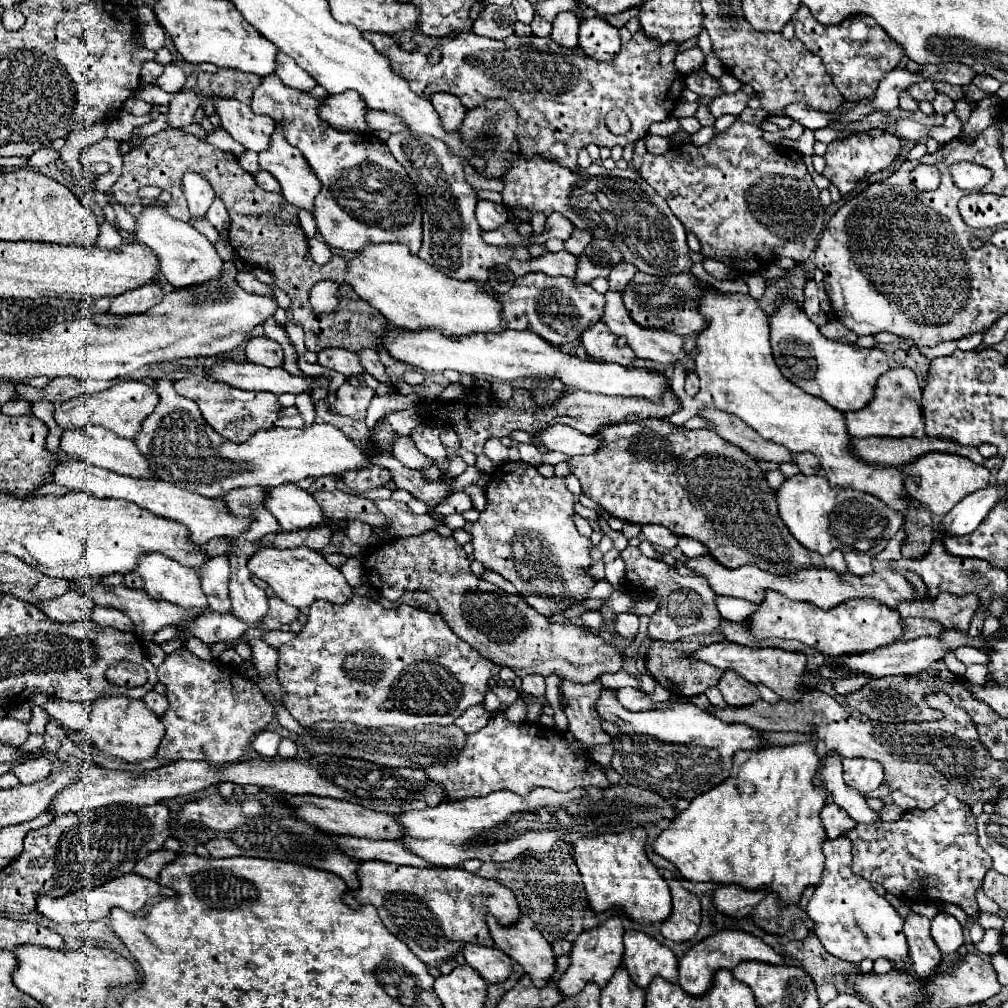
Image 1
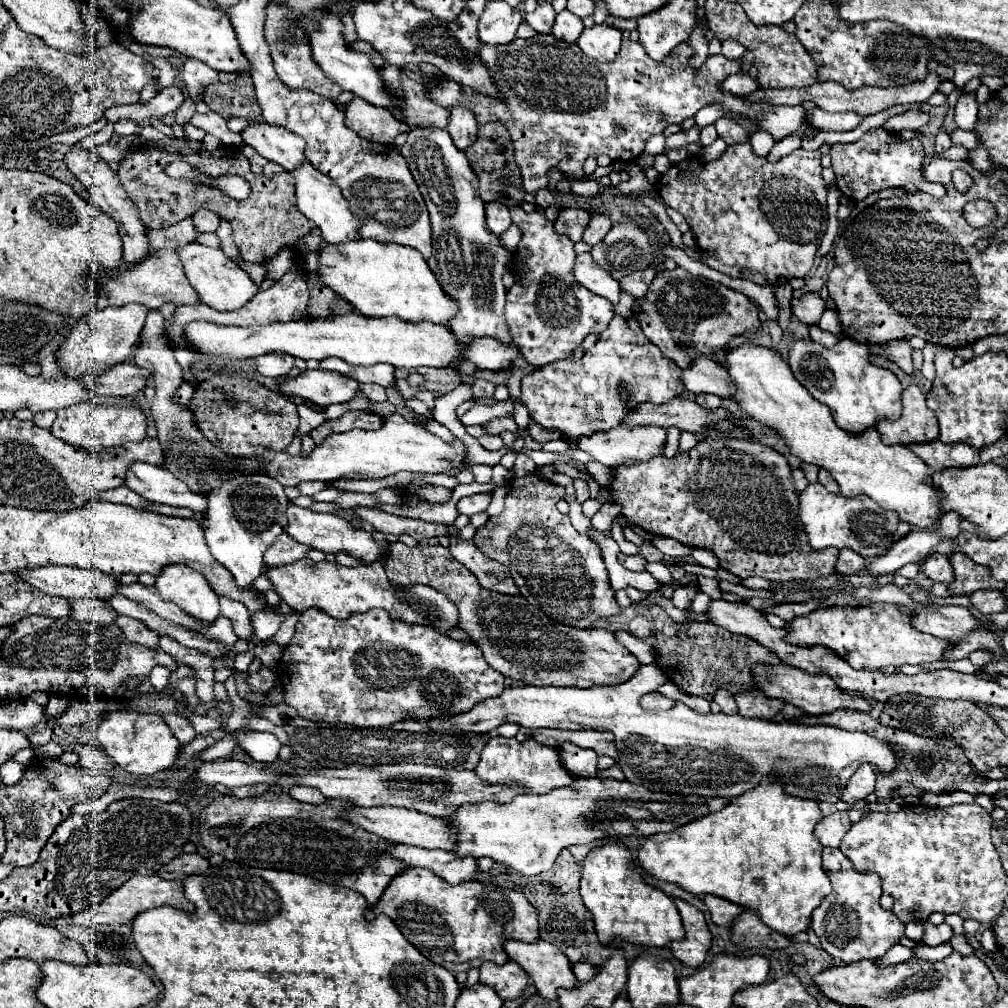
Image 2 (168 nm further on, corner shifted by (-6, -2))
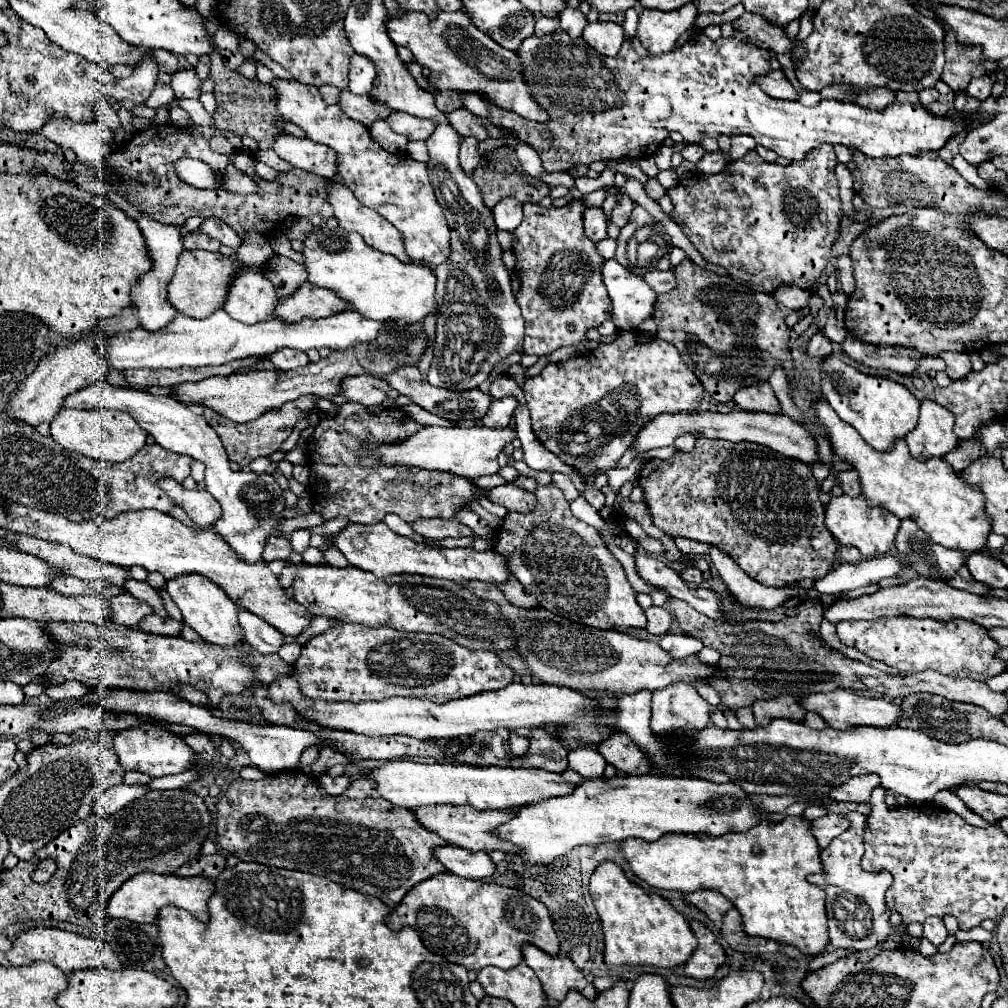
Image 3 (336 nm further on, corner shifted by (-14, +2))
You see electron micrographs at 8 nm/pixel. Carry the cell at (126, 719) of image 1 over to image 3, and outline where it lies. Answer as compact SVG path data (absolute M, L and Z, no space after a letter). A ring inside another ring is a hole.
M150 721L144 725L114 733L114 749L118 753L120 765L126 771L142 771L152 777L164 777L164 775L186 771L190 767L190 761L194 755L192 747L188 747L180 735L172 733L170 729L166 729L158 723L150 723Z

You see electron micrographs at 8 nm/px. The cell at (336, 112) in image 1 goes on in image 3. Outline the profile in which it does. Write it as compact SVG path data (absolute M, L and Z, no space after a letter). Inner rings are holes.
M392 111L386 117L386 123L392 127L394 133L404 135L410 141L424 141L426 137L430 137L432 129L434 129L434 121L432 119L420 119L420 117L412 117L408 113L400 113L400 111Z

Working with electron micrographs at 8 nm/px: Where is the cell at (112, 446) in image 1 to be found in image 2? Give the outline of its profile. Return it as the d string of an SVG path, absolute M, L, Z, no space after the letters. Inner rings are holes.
M136 461L126 471L126 487L152 503L186 507L196 515L206 515L206 497L190 491L186 483L164 467Z

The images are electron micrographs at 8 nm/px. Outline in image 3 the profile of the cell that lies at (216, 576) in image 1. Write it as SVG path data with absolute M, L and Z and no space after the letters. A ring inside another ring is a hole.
M238 607L238 621L244 633L244 641L260 653L276 653L284 645L284 635L278 633L272 625L256 617L254 613Z

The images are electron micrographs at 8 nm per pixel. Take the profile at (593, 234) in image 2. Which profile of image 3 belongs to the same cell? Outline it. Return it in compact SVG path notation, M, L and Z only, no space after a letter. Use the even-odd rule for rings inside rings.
M624 195L624 197L618 201L618 205L612 209L610 223L612 223L612 225L616 225L616 227L624 227L624 225L626 225L626 221L628 221L628 217L631 216L633 207L634 203L632 199Z

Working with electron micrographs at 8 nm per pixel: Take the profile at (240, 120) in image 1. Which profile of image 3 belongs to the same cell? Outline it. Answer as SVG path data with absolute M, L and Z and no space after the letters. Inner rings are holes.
M278 133L274 137L272 149L278 153L278 157L298 169L320 175L324 179L336 177L336 155L324 143L314 143L306 137L300 139L290 133Z

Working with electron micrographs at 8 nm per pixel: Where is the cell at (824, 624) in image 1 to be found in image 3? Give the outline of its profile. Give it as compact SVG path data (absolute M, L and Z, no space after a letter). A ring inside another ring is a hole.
M910 615L880 617L874 621L838 621L836 635L842 645L854 647L870 659L884 661L898 671L938 671L950 677L966 677L978 673L982 679L994 677L1006 669L1006 663L996 659L998 645L988 637L986 629L966 619L918 619Z

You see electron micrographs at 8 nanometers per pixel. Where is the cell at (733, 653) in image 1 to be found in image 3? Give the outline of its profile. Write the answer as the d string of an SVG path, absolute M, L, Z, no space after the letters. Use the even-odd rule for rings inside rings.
M834 689L832 693L812 693L800 697L800 705L806 711L818 713L828 725L836 729L848 729L856 725L872 725L872 727L890 727L896 725L896 717L900 715L900 707L886 701L886 699L876 699L876 697L864 697L854 691L846 689Z

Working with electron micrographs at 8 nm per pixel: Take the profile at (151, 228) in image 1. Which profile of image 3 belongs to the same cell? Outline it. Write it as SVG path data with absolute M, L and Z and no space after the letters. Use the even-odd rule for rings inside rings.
M242 269L232 277L222 309L232 319L250 325L272 317L272 305L276 301L276 289L262 273Z

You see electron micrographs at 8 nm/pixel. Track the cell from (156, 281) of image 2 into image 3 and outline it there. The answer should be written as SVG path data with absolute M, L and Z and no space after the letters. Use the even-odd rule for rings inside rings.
M184 249L178 257L174 277L168 283L168 301L172 303L174 309L182 311L184 315L204 319L222 307L228 281L232 279L232 273L236 273L242 267L244 265L234 257L224 257L220 253L210 253L202 249L190 249L190 251Z

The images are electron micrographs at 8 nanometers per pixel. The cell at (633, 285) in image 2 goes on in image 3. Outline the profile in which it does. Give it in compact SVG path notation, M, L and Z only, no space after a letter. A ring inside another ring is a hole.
M668 269L668 271L652 271L652 273L646 273L644 275L644 281L656 291L656 293L668 293L674 289L676 285L676 279L674 279L674 273Z

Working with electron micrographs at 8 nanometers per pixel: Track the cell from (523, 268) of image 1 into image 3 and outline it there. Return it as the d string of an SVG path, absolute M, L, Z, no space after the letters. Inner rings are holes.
M606 259L602 263L602 279L614 305L612 321L618 329L638 329L646 317L652 317L656 293L642 277L628 273L614 259Z

